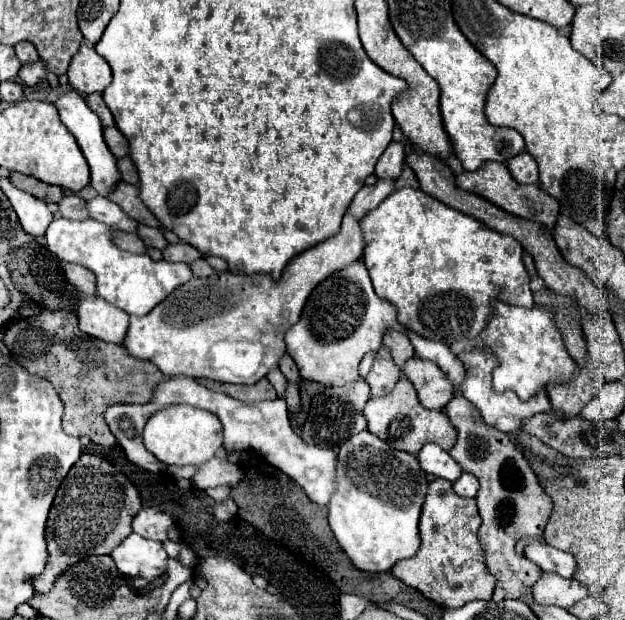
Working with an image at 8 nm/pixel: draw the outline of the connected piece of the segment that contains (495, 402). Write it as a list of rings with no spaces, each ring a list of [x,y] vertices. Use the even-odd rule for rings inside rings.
[[[473,348],[473,350],[467,350],[467,352],[459,354],[459,360],[465,366],[465,380],[461,384],[461,394],[477,406],[477,410],[481,412],[485,424],[489,424],[489,426],[493,426],[493,428],[497,428],[505,434],[511,434],[511,432],[519,430],[523,418],[529,418],[537,412],[547,412],[551,408],[549,396],[547,396],[545,390],[537,392],[535,396],[531,396],[525,402],[521,398],[517,398],[515,392],[511,392],[511,390],[505,390],[505,392],[497,394],[491,386],[491,372],[493,372],[493,366],[497,366],[497,358],[491,352],[485,352],[483,348]]]

